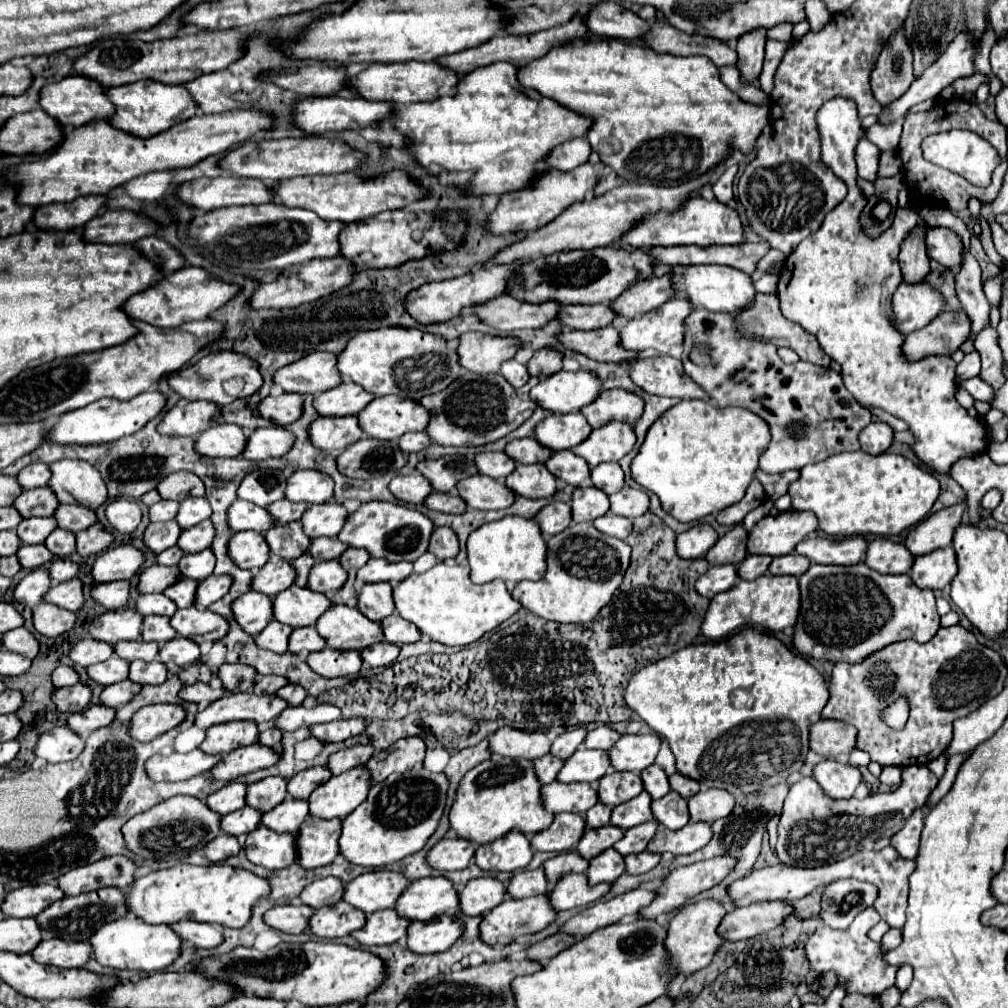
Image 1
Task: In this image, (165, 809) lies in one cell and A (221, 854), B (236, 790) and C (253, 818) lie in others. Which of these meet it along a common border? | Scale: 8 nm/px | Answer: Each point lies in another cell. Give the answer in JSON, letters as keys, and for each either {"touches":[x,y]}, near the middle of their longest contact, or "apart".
{"A":{"touches":[212,839]},"B":{"touches":[212,809]},"C":{"touches":[220,823]}}

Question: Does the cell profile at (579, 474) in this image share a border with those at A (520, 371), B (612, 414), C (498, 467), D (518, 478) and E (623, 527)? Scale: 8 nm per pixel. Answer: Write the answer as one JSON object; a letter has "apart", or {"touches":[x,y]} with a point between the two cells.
{"A":"apart","B":"apart","C":"apart","D":{"touches":[552,473]},"E":"apart"}

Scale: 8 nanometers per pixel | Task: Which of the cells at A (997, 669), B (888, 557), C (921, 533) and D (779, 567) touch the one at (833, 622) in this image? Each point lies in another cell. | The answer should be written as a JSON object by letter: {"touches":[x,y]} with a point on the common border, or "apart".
{"A":{"touches":[886,646]},"B":{"touches":[883,573]},"C":"apart","D":{"touches":[806,571]}}

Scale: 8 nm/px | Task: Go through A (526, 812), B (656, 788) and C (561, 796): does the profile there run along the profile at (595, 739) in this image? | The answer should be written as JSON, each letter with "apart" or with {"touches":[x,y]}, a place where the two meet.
{"A":"apart","B":"apart","C":"apart"}

